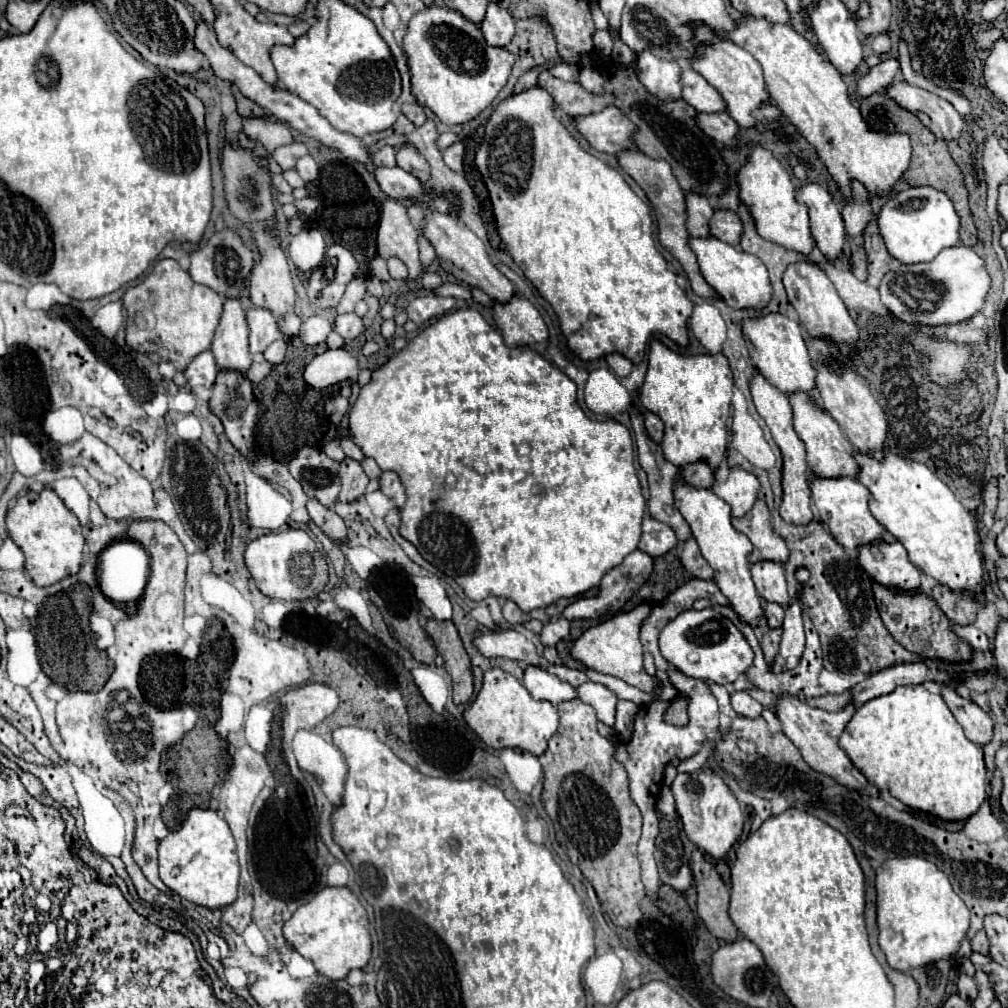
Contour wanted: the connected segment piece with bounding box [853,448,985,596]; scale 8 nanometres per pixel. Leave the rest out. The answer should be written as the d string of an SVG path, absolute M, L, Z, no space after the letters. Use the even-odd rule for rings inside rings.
M889 448L883 450L883 460L871 458L863 452L855 452L853 458L859 466L855 480L871 492L871 514L905 546L909 560L951 590L971 592L975 596L983 592L983 558L975 522L949 486L941 482L925 464L903 458Z

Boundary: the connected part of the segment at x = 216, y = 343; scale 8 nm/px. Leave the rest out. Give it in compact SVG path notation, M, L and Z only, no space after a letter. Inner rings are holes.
M225 300L223 316L211 344L219 370L233 370L245 376L251 368L251 354L247 346L245 310L239 300Z

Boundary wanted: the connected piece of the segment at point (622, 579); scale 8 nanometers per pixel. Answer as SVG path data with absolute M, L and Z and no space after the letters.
M641 550L631 552L631 554L623 560L623 564L611 568L611 570L603 576L603 580L601 580L601 584L599 584L599 590L601 590L599 596L575 600L573 604L569 604L569 606L563 610L561 616L567 618L567 620L579 620L579 618L599 618L599 616L603 616L603 614L607 614L607 612L617 612L617 610L621 610L623 604L645 584L645 580L647 580L649 574L651 574L651 568L653 568L653 558L651 558L649 554L645 554L645 552L641 552Z

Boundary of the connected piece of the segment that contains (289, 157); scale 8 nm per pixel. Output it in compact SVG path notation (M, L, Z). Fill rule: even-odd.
M293 142L293 144L287 144L287 146L279 146L275 152L273 152L273 160L281 166L281 170L291 170L295 166L295 162L307 154L307 146L301 144L301 142Z

